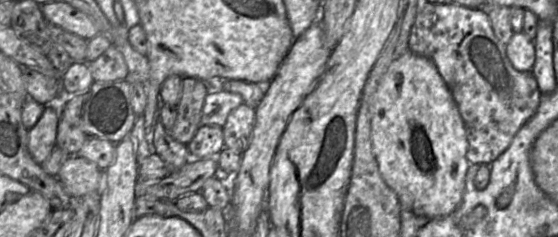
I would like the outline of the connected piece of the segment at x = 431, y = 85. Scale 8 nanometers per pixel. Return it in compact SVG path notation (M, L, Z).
M409 50L405 51L399 58L393 61L381 78L371 99L370 122L372 151L378 164L379 172L384 182L396 193L401 208L411 211L419 217L427 217L430 220L451 214L461 203L464 193L465 175L469 167L469 162L466 158L468 142L464 122L458 110L458 106L435 64L430 59L417 55Z

